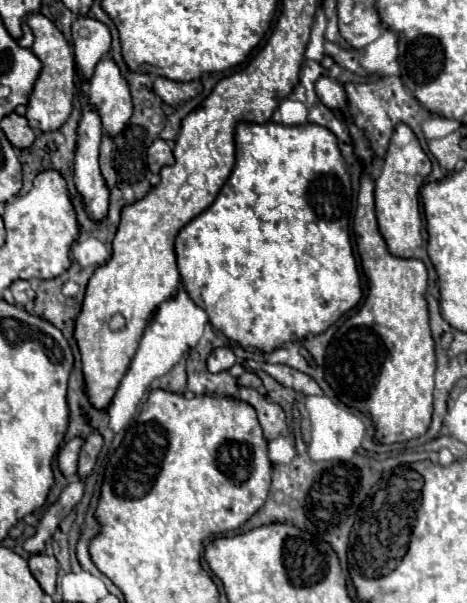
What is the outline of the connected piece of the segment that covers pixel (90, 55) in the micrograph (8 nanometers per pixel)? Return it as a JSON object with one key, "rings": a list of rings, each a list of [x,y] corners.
{"rings":[[[78,16],[72,22],[72,36],[76,66],[88,80],[98,60],[110,50],[110,30],[100,20],[94,20],[90,16]]]}

